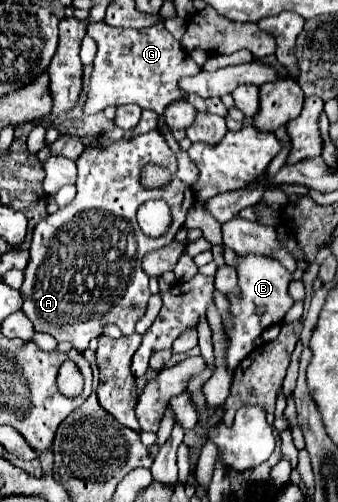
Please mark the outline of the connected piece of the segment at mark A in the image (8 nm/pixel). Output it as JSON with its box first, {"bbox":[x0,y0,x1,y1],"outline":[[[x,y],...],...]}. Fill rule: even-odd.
{"bbox":[21,130,193,352],"outline":[[[153,130],[131,138],[129,142],[119,140],[111,144],[107,150],[85,150],[83,156],[77,160],[77,196],[71,204],[65,208],[59,208],[55,214],[43,218],[35,230],[33,240],[29,248],[29,264],[25,268],[25,280],[21,286],[23,296],[23,312],[33,322],[35,332],[47,332],[57,342],[71,342],[75,350],[83,352],[89,344],[89,340],[99,338],[103,334],[103,328],[107,324],[115,324],[123,336],[129,336],[135,332],[135,322],[145,314],[147,300],[151,296],[149,292],[149,276],[141,268],[141,260],[147,252],[159,250],[175,240],[177,232],[181,230],[185,222],[187,210],[193,206],[193,192],[191,188],[181,182],[177,174],[177,158],[175,152],[167,146],[161,132]],[[147,162],[163,164],[173,174],[173,182],[167,188],[159,190],[147,190],[139,184],[139,172]],[[151,198],[171,200],[171,212],[173,212],[173,228],[161,238],[149,238],[141,232],[135,212],[137,208]]]}

